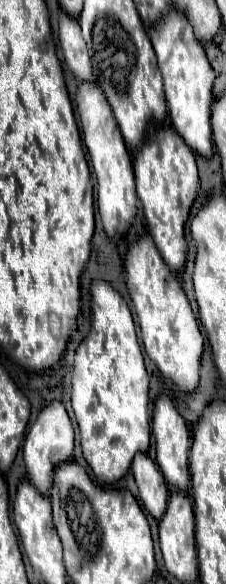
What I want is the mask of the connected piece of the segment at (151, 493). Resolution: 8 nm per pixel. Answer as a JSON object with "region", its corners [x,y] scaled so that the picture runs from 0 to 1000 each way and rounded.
{"region":[[[611,776],[584,789],[584,810],[602,817],[637,868],[681,882],[681,889],[708,889],[743,861],[743,830],[726,824],[726,813],[699,807],[690,789],[646,776]]]}

